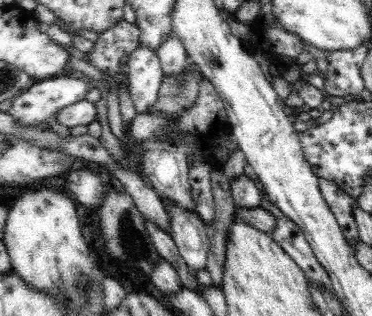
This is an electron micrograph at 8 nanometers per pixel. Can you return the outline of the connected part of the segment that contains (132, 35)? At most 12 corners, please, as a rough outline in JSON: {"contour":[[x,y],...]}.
{"contour":[[122,18],[84,53],[110,90],[129,86],[139,30]]}

